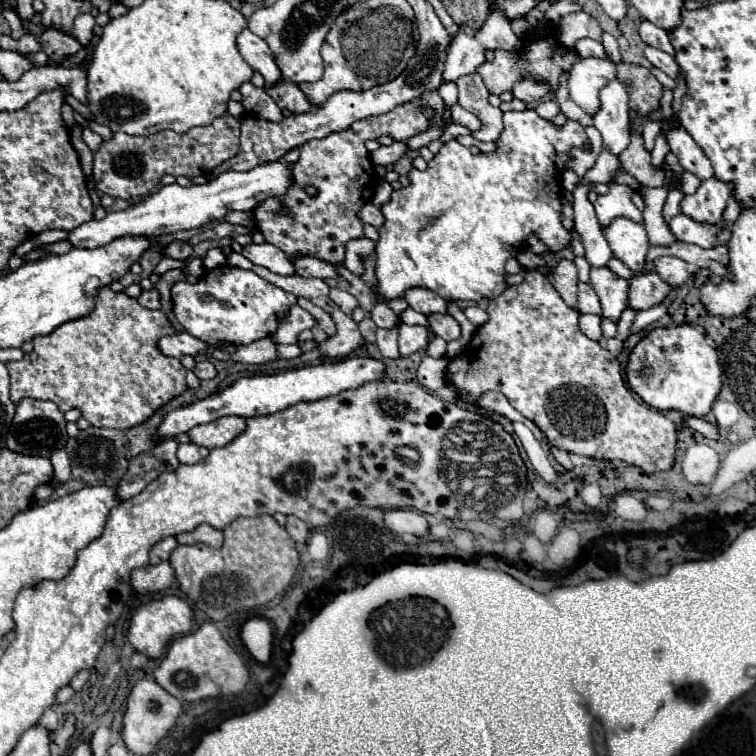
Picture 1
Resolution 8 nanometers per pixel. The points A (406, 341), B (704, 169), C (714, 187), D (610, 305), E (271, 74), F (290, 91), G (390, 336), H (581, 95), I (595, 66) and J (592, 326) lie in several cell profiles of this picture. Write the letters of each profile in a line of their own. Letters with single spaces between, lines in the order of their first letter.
A
B
C
D
E
F
G
H I
J

